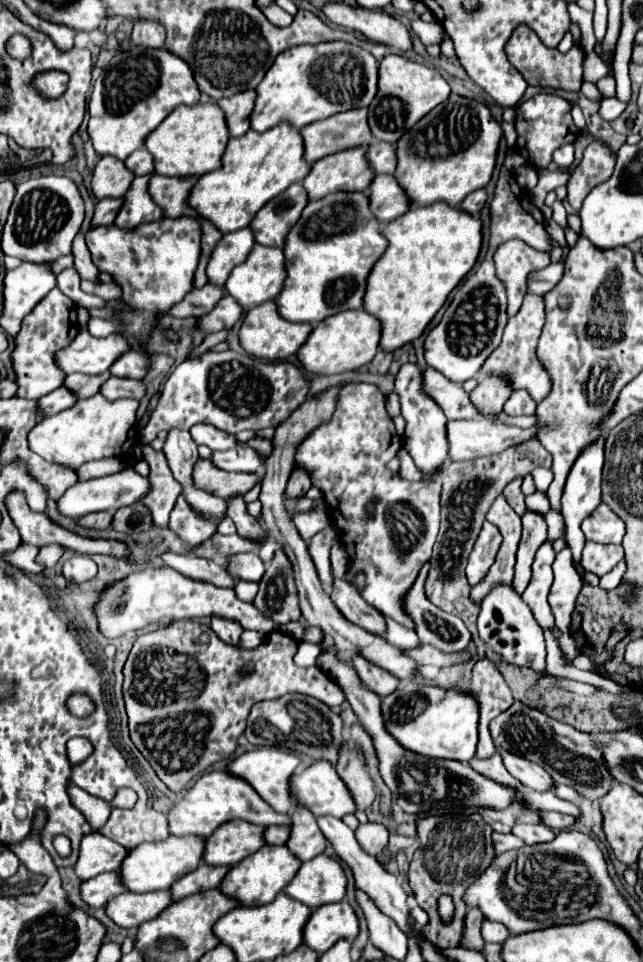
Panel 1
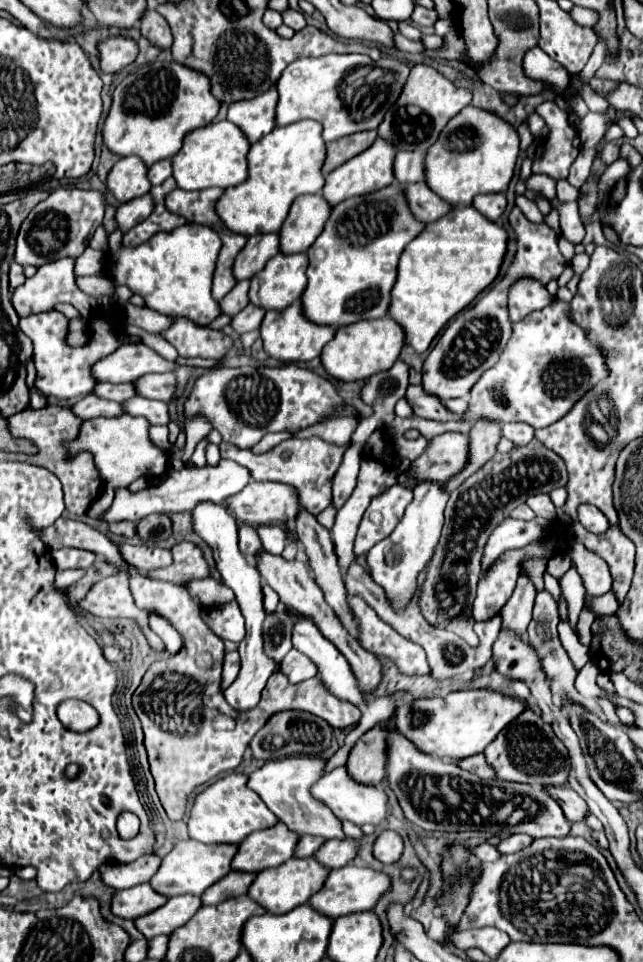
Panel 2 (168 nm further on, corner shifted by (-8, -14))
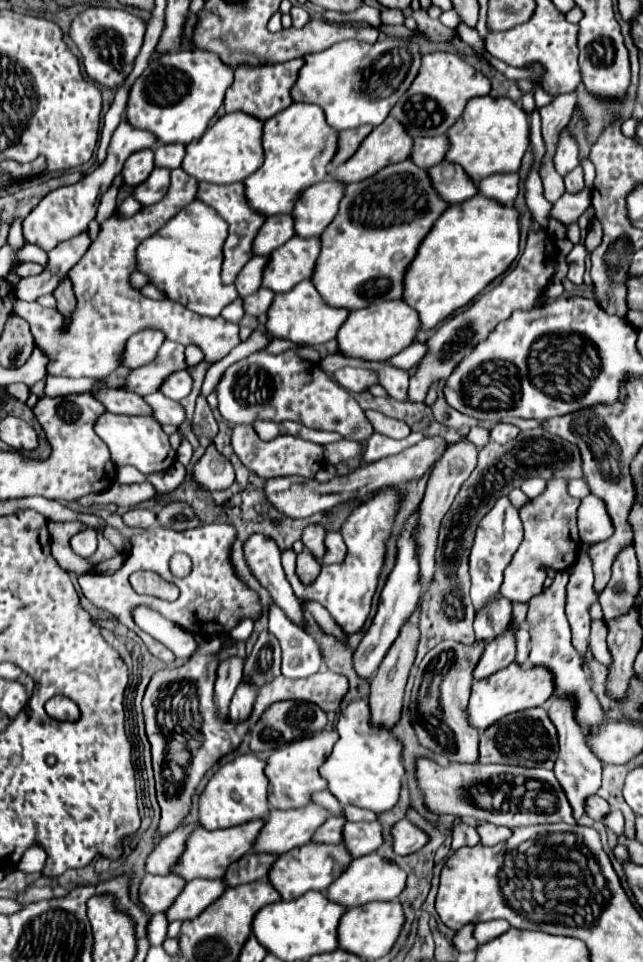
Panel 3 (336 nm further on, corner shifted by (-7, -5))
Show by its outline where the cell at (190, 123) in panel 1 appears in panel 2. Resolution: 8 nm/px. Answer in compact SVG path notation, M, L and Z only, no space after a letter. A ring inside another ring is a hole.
M216 122L206 128L194 130L184 138L182 150L172 158L174 166L174 178L178 182L178 188L182 190L204 190L204 188L230 188L246 182L248 178L248 160L246 154L250 150L248 138L242 134L242 130L228 122Z

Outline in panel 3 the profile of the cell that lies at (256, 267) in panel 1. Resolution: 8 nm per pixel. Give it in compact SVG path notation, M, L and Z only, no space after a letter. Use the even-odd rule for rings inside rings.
M291 237L285 245L269 255L261 287L271 289L273 293L285 293L293 289L297 283L313 275L313 265L319 257L319 251L321 245L317 237Z

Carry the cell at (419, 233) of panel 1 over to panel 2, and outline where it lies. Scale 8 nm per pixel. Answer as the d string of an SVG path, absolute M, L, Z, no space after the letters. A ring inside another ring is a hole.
M458 206L438 222L428 224L424 234L420 234L420 238L414 238L406 246L398 264L398 280L392 288L392 302L388 314L406 330L406 344L410 344L418 354L426 352L436 334L446 326L446 322L460 310L464 310L484 288L494 282L504 262L506 250L508 232L500 224L480 214L474 206Z

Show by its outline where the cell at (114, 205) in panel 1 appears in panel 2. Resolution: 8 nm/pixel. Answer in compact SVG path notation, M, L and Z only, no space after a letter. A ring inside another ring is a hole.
M148 192L148 194L144 194L144 196L140 196L140 198L134 198L132 202L122 204L122 206L118 208L118 212L116 212L118 228L120 228L122 232L126 232L126 230L130 230L132 226L136 226L138 222L146 220L146 218L152 214L152 210L154 210L154 204L152 204L152 202L154 202L154 200L152 200L152 194Z

